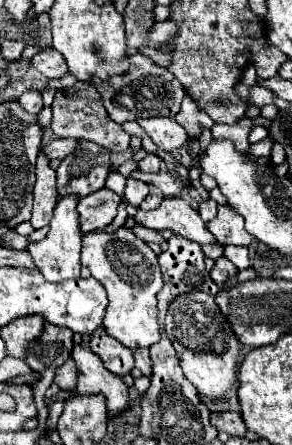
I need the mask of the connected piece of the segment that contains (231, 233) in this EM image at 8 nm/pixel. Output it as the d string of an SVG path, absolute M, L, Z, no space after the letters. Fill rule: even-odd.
M219 205L217 217L205 223L205 227L221 245L249 245L251 241L255 241L255 237L245 231L243 223L245 221L237 211L233 211L229 205Z

